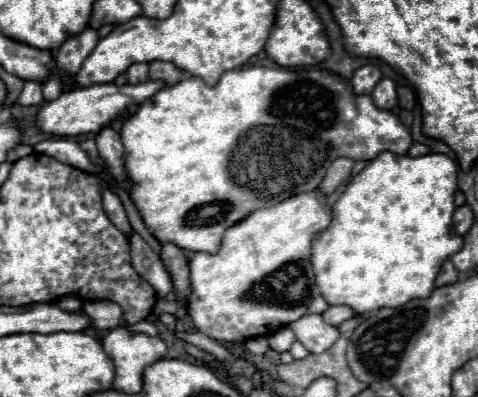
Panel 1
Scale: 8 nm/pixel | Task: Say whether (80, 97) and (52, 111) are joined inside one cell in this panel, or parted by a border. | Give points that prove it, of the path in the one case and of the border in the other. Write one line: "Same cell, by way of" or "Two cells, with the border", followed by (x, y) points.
Same cell, by way of (54, 108)

